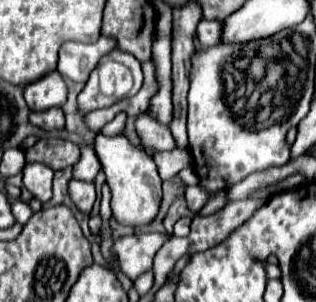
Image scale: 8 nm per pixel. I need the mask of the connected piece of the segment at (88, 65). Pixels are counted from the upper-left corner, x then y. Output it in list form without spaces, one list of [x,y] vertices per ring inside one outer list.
[[[101,36],[97,42],[65,42],[59,50],[59,66],[63,78],[85,84],[89,74],[99,64],[101,56],[117,48],[117,40],[109,36]]]

